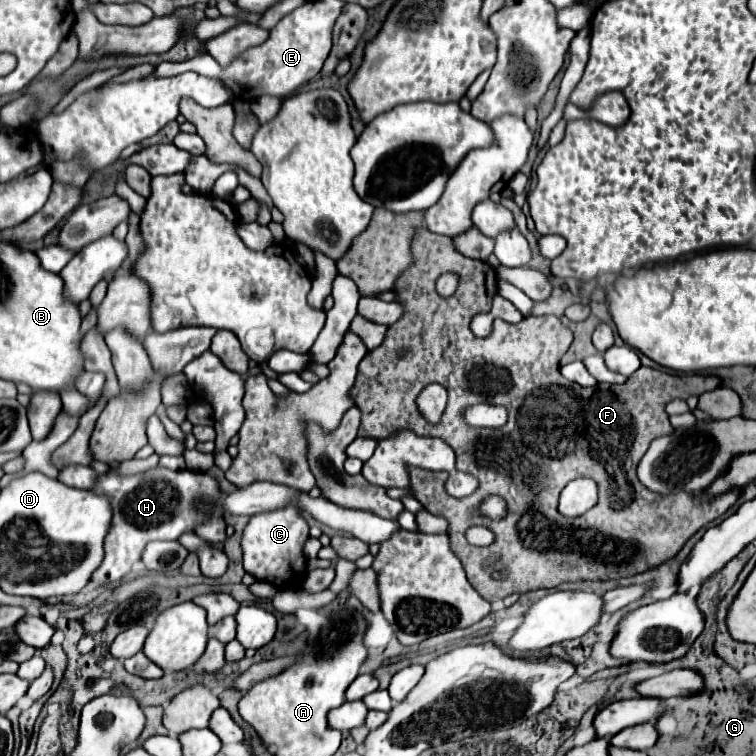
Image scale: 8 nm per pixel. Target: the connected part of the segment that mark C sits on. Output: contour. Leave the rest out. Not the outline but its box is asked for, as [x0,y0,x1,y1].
[243,508,309,590]

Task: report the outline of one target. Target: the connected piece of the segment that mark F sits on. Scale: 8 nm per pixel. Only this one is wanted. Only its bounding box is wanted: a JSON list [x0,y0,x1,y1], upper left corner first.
[349,228,741,602]

